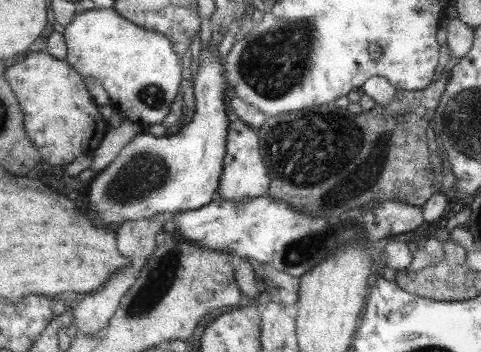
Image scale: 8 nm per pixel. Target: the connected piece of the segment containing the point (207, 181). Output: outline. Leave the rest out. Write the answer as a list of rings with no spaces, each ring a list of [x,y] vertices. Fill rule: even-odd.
[[[206,47],[200,50],[199,59],[198,71],[192,83],[195,98],[192,121],[180,126],[178,132],[171,136],[157,137],[146,131],[140,132],[123,146],[107,168],[100,170],[90,179],[87,186],[86,210],[94,212],[100,218],[100,222],[120,225],[127,220],[140,220],[157,214],[169,217],[183,211],[195,211],[214,199],[224,170],[223,160],[229,126],[224,112],[224,89],[228,89],[228,84],[225,84],[224,65],[220,65],[217,50],[210,51]]]

